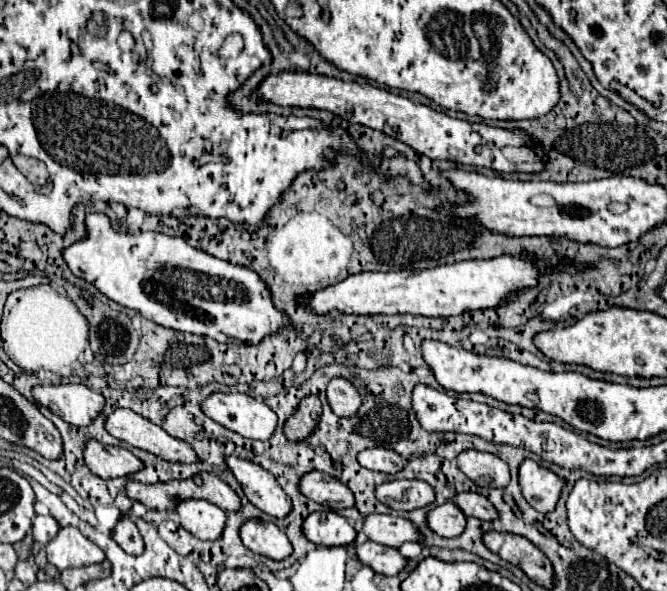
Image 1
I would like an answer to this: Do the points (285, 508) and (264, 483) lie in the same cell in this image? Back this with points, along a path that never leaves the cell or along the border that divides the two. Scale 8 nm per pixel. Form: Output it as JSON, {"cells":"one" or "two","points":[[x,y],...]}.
{"cells":"one","points":[[270,498]]}

